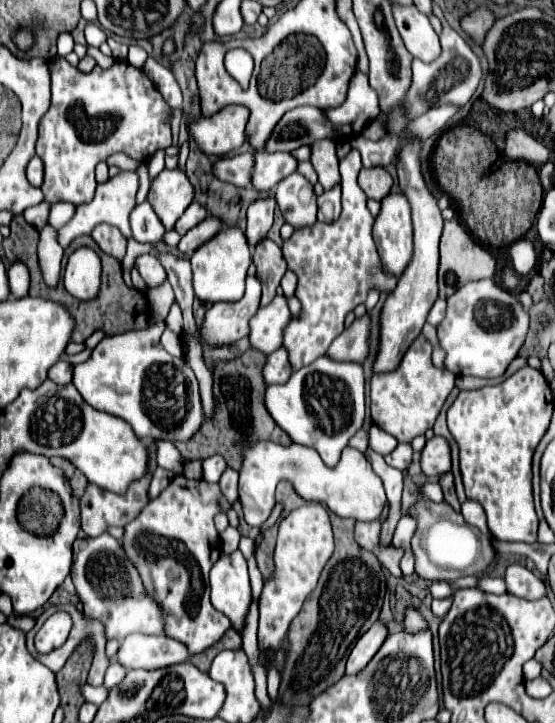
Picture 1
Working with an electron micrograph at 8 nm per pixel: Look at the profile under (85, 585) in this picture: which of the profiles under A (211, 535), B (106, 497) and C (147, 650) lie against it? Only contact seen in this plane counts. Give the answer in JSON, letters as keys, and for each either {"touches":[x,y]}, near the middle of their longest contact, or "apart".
{"A":{"touches":[143,585]},"B":{"touches":[96,536]},"C":{"touches":[142,633]}}

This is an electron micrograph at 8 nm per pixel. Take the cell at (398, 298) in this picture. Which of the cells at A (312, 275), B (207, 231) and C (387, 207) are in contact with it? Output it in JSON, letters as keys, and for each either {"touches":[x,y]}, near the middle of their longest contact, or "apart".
{"A":{"touches":[394,285]},"B":"apart","C":{"touches":[412,232]}}

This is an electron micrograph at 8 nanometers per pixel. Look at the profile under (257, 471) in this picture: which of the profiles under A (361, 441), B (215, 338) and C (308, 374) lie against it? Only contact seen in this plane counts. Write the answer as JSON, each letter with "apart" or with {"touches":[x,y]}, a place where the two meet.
{"A":{"touches":[356,448]},"B":"apart","C":{"touches":[319,453]}}

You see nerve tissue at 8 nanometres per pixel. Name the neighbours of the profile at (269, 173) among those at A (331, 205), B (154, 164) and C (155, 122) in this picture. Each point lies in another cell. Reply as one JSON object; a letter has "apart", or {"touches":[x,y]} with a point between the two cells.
{"A":"apart","B":"apart","C":"apart"}

